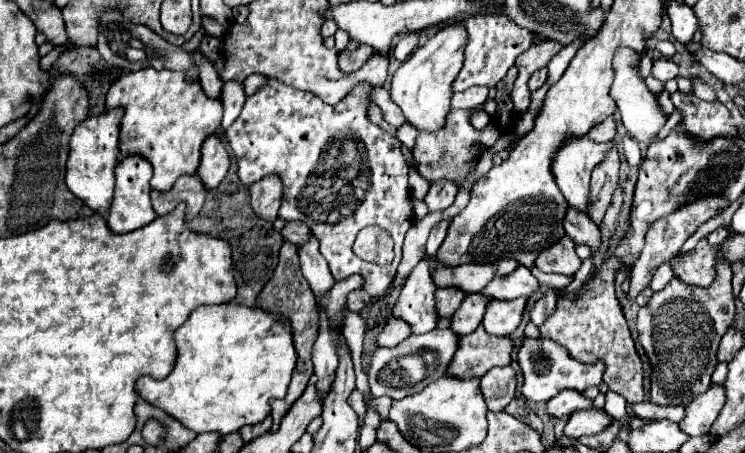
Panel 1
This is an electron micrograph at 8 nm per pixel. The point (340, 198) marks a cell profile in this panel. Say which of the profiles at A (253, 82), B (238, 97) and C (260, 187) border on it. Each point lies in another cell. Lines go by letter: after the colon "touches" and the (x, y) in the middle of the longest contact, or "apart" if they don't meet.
A: touches (258, 89)
B: touches (238, 115)
C: touches (282, 184)

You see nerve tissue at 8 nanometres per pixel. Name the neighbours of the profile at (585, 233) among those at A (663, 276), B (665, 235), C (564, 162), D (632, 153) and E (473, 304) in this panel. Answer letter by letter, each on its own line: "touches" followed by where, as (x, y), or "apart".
A: apart
B: apart
C: touches (580, 211)
D: apart
E: apart

